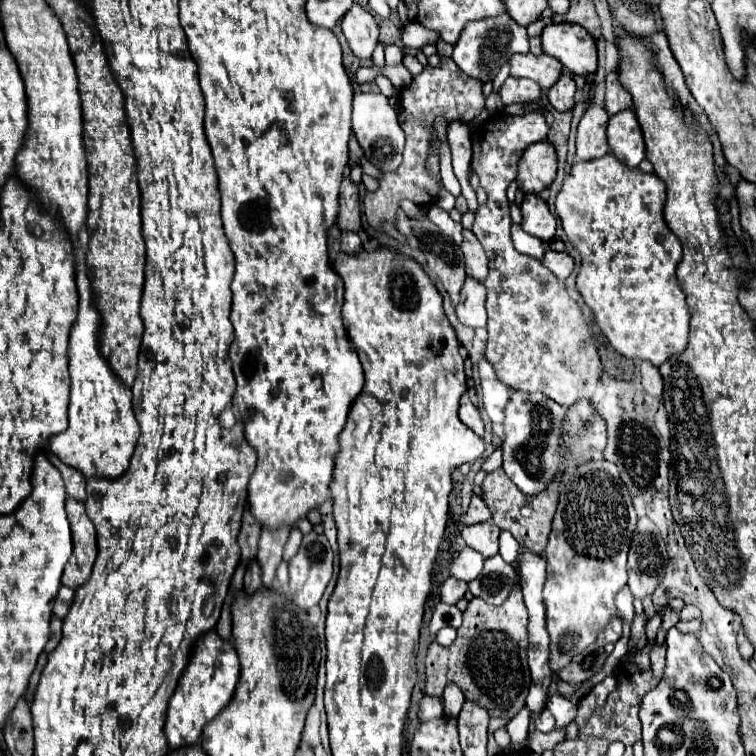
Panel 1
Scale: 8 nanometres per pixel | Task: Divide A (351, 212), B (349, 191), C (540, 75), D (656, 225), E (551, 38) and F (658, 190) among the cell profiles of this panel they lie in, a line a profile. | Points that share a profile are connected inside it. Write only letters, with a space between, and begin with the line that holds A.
A B
C
D F
E

